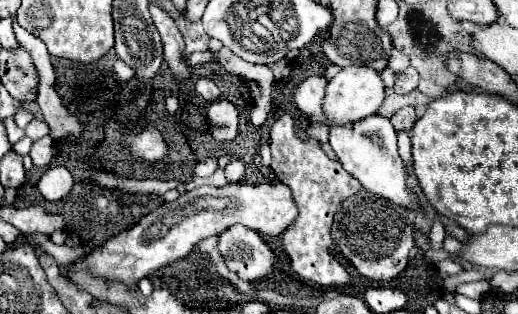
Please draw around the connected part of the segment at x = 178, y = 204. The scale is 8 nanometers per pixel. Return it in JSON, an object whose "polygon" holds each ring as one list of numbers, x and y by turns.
{"polygon":[[230,183,230,185,224,185,224,187,202,185,198,189,182,193,172,203,162,203,152,213,148,213,148,217,142,217,136,225,132,225,132,229,126,229,124,233,118,233,116,237,110,237,108,241,104,241,104,245,98,245,98,247,90,249,90,253,86,253,82,259,68,265,66,271,62,271,62,277,70,285,78,287,68,277,68,269,72,269,72,267,74,269,92,269,92,273,96,273,96,277,104,277,104,281,120,281,120,283,128,285,128,289,138,289,138,283,142,279,152,277,158,269,162,269,168,263,184,259,200,241,204,241,204,239,208,239,212,235,220,235,224,229,228,229,232,225,240,223,240,225,244,225,244,227,248,227,252,231,258,231,262,235,280,235,294,219,296,219,296,205,294,205,290,189,286,185,282,185,282,183,276,183,276,185]]}

